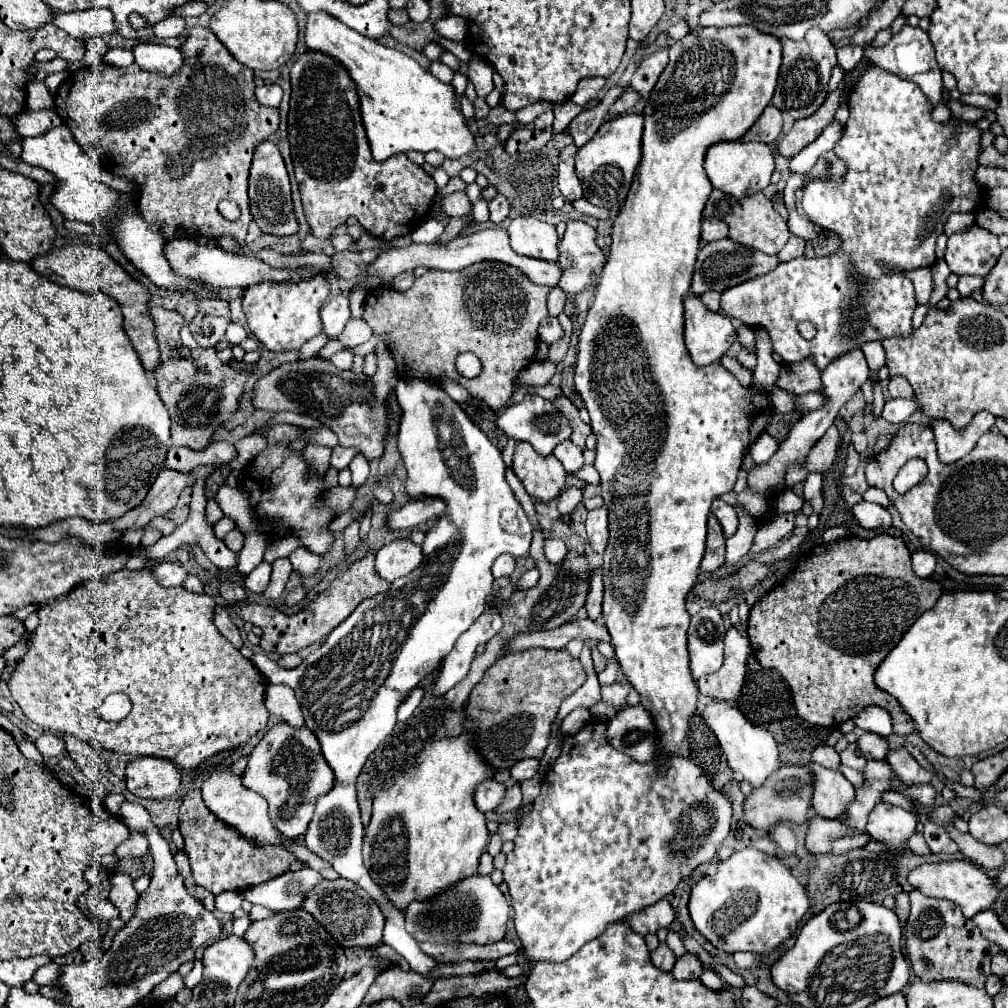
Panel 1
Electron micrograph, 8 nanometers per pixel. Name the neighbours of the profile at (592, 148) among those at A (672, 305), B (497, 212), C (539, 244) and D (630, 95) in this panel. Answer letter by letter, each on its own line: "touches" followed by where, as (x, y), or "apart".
A: touches (638, 166)
B: apart
C: apart
D: touches (617, 115)

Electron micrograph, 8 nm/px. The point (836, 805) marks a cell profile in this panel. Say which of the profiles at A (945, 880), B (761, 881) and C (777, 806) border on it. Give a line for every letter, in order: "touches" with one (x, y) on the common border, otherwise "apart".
A: apart
B: apart
C: touches (813, 786)

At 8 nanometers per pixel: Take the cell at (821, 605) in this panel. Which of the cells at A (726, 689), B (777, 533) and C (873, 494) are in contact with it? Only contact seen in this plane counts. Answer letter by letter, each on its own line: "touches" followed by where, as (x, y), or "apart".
A: touches (750, 643)
B: apart
C: apart

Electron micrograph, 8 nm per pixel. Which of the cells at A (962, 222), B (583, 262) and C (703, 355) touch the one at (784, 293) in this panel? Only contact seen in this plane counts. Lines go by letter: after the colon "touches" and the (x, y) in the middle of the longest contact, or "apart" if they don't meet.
A: touches (955, 212)
B: apart
C: touches (725, 314)

